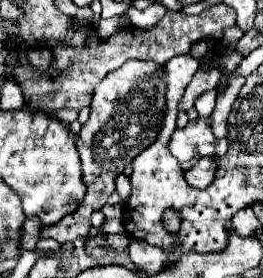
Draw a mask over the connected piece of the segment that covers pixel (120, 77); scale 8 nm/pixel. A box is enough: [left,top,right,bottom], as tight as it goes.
[40,61,166,243]

